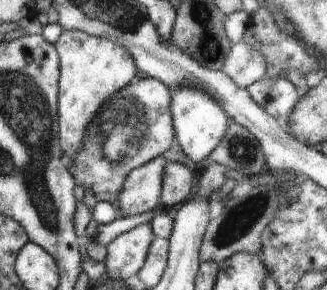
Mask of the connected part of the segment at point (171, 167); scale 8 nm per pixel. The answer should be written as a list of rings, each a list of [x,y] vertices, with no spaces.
[[[167,160],[162,181],[162,203],[169,211],[182,205],[193,189],[193,178],[196,174],[186,165]]]

